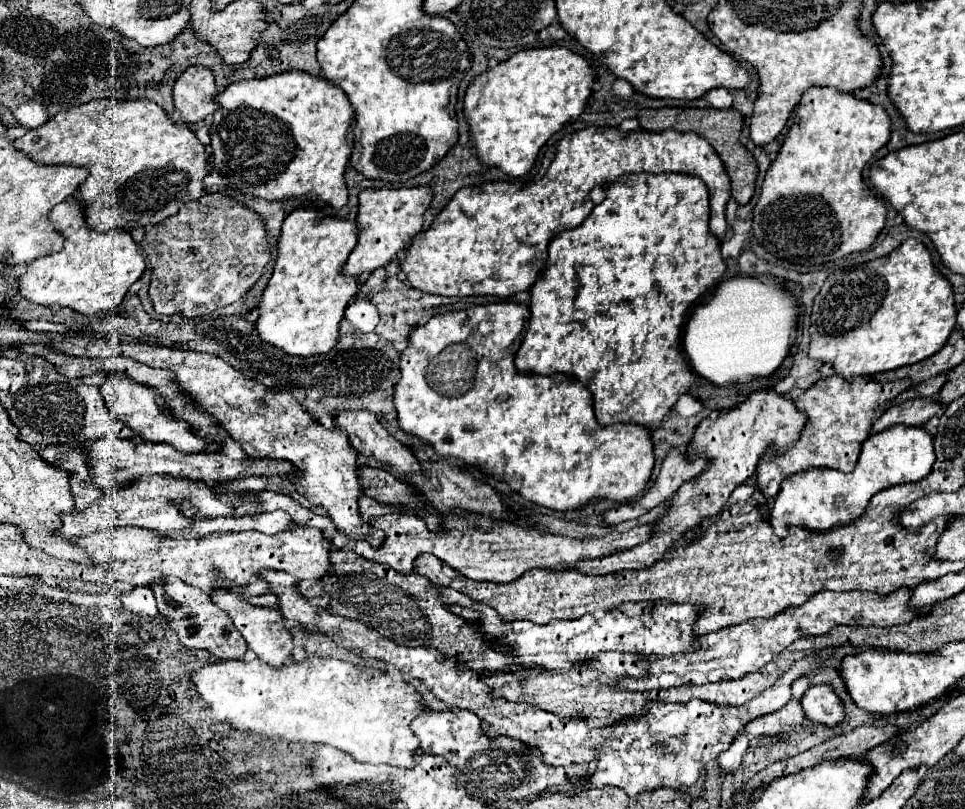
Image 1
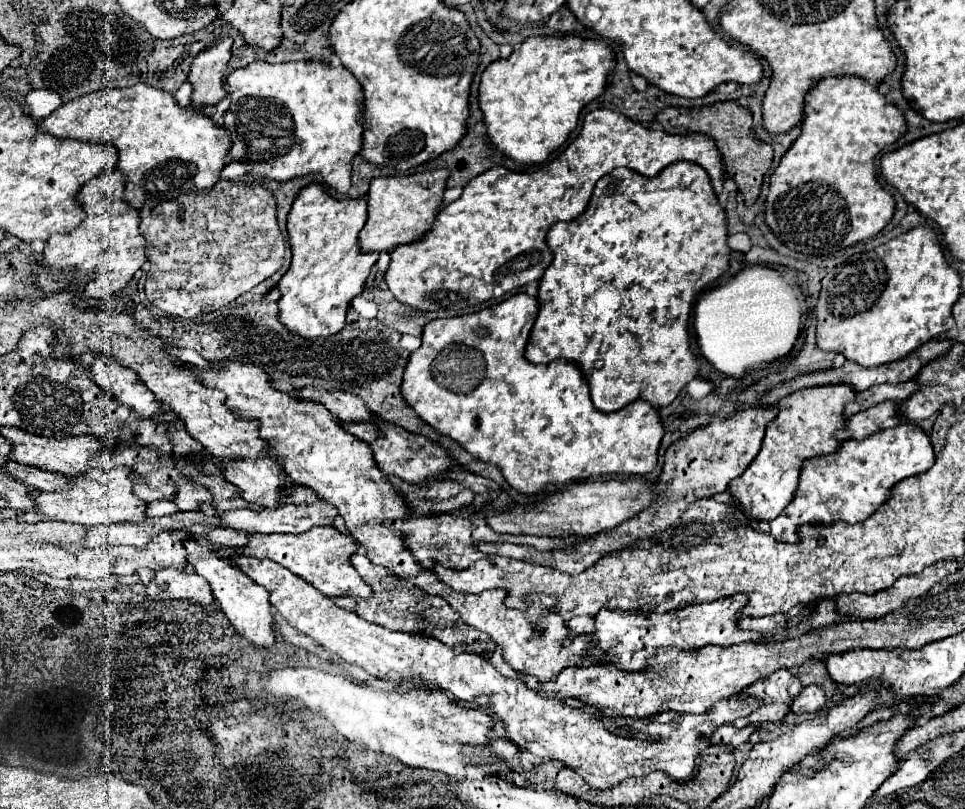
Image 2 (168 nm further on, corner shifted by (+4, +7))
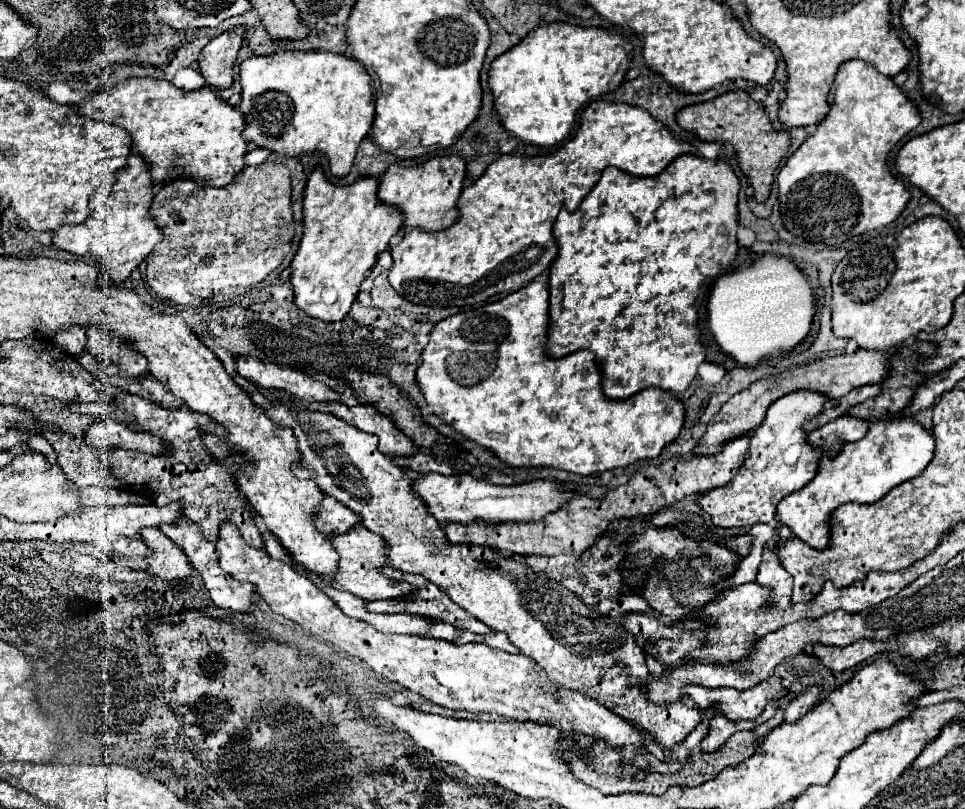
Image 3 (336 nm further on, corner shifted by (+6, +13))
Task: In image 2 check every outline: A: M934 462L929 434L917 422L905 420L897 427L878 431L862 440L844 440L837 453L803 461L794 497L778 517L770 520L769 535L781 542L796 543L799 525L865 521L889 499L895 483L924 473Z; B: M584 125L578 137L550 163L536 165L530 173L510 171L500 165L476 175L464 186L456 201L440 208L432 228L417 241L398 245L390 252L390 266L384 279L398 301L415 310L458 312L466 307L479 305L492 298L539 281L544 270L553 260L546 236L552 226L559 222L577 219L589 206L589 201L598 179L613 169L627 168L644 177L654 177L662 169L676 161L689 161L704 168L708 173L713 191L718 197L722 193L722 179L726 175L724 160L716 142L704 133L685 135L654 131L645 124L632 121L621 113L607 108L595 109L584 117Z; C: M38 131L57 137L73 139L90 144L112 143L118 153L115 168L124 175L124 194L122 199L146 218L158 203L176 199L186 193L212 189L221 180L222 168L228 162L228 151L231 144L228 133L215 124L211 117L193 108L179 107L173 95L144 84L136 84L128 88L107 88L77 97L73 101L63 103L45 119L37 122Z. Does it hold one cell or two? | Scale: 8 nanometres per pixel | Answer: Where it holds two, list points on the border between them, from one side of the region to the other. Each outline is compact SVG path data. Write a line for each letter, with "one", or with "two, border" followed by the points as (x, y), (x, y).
A: one
B: one
C: one

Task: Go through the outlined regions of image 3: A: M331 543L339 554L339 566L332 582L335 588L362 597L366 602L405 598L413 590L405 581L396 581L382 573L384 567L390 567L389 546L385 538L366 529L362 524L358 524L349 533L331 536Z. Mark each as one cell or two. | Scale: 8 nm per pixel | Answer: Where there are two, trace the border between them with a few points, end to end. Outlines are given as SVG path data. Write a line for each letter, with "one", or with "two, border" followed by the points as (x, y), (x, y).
A: one

